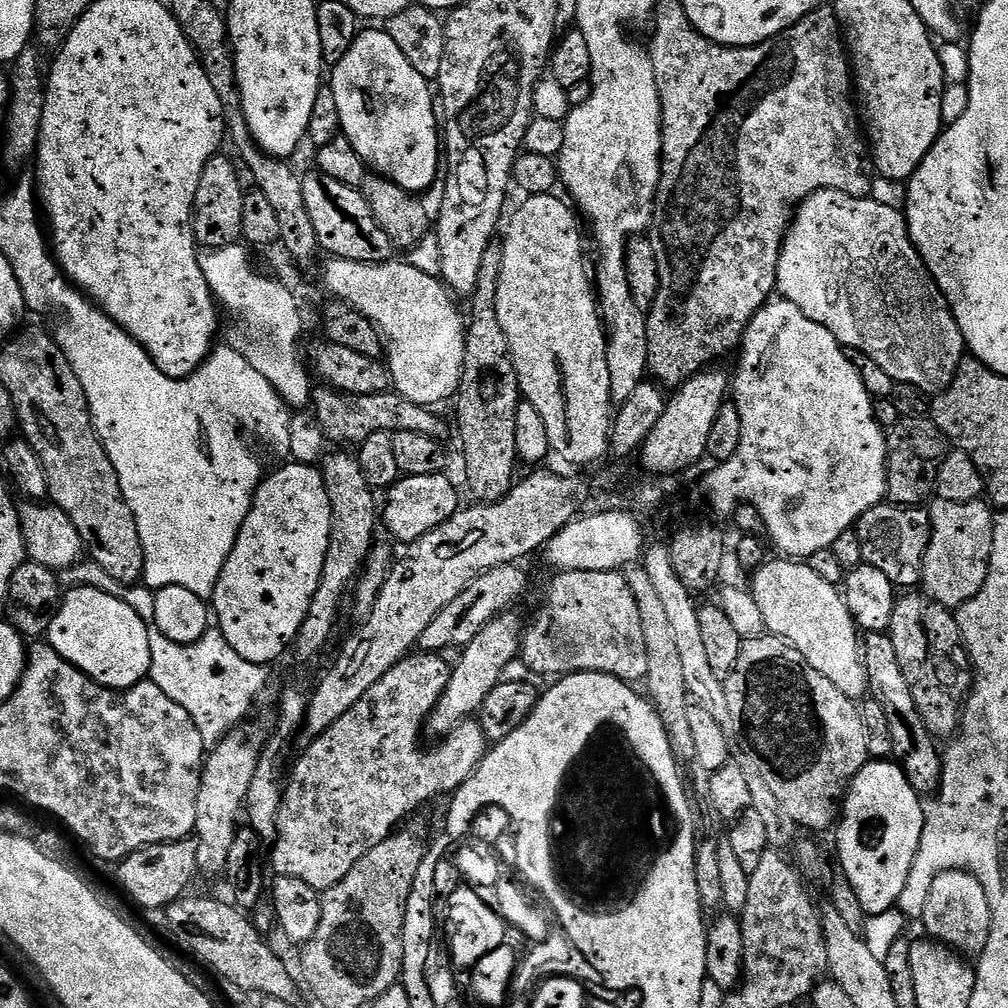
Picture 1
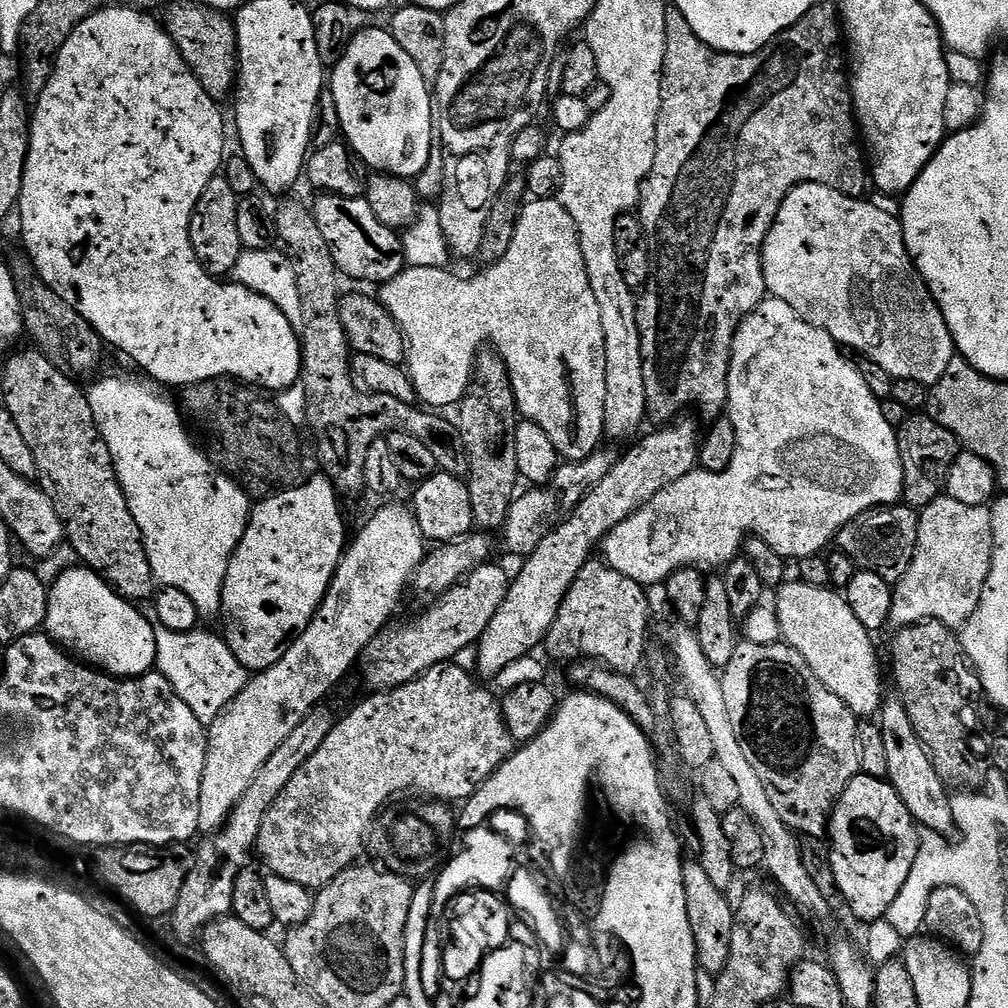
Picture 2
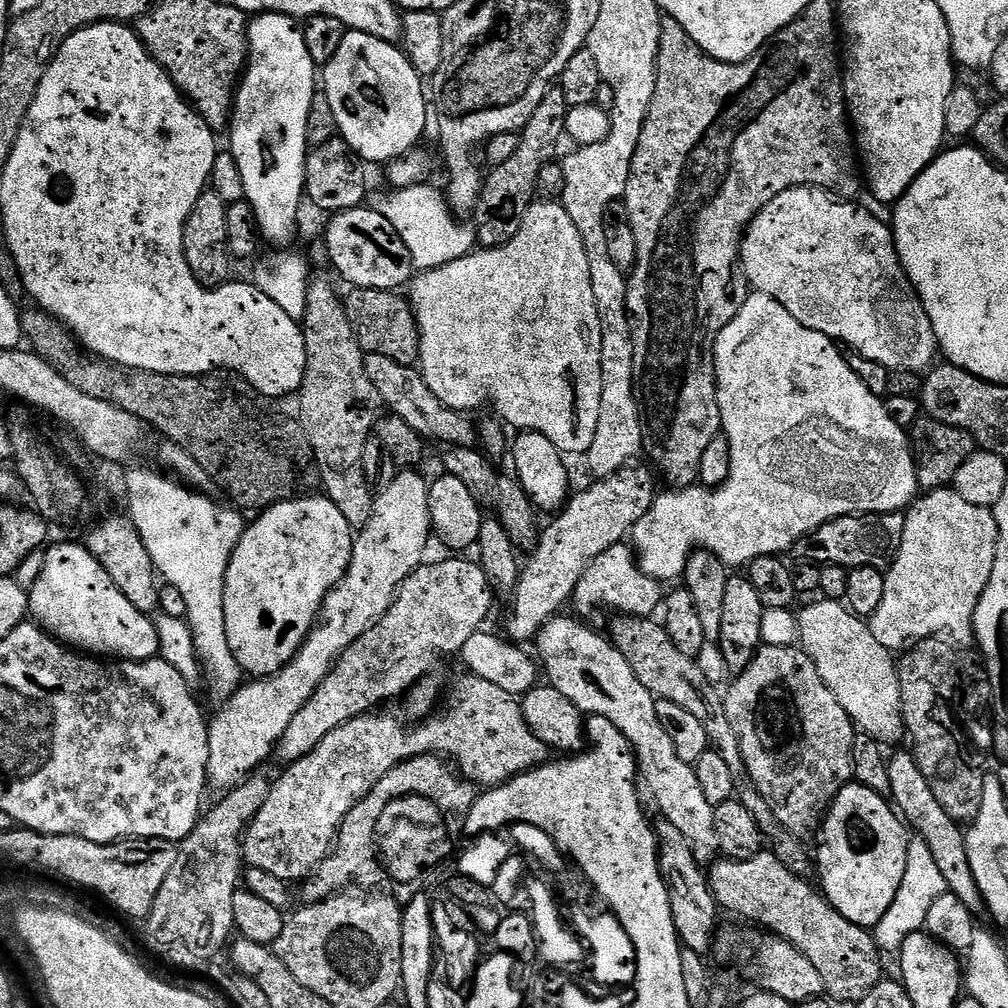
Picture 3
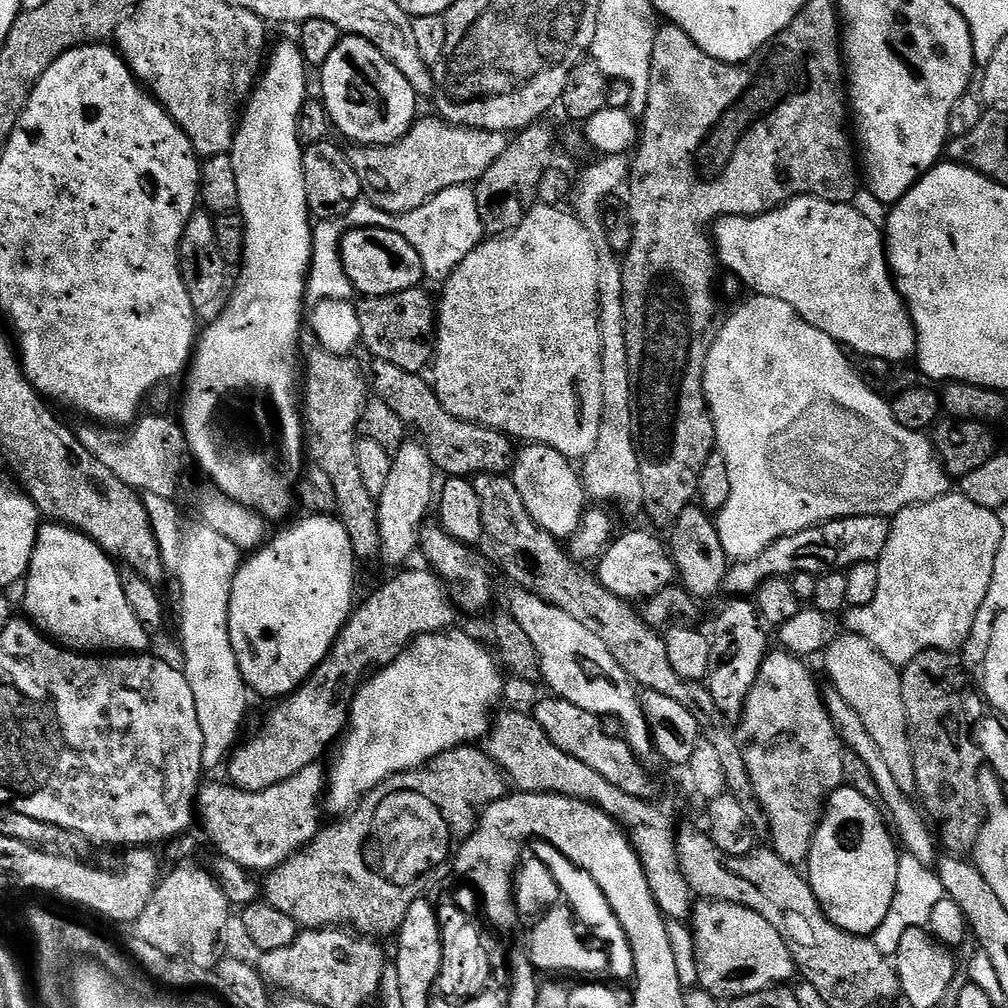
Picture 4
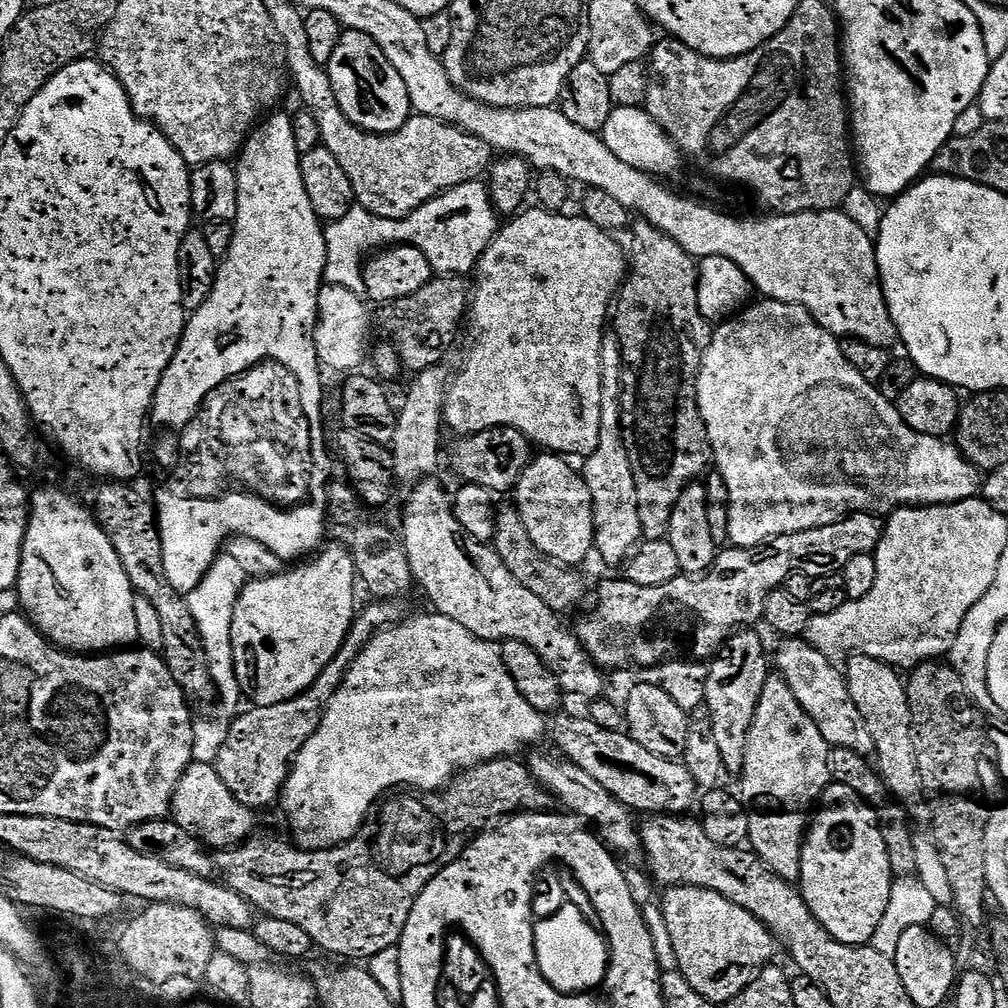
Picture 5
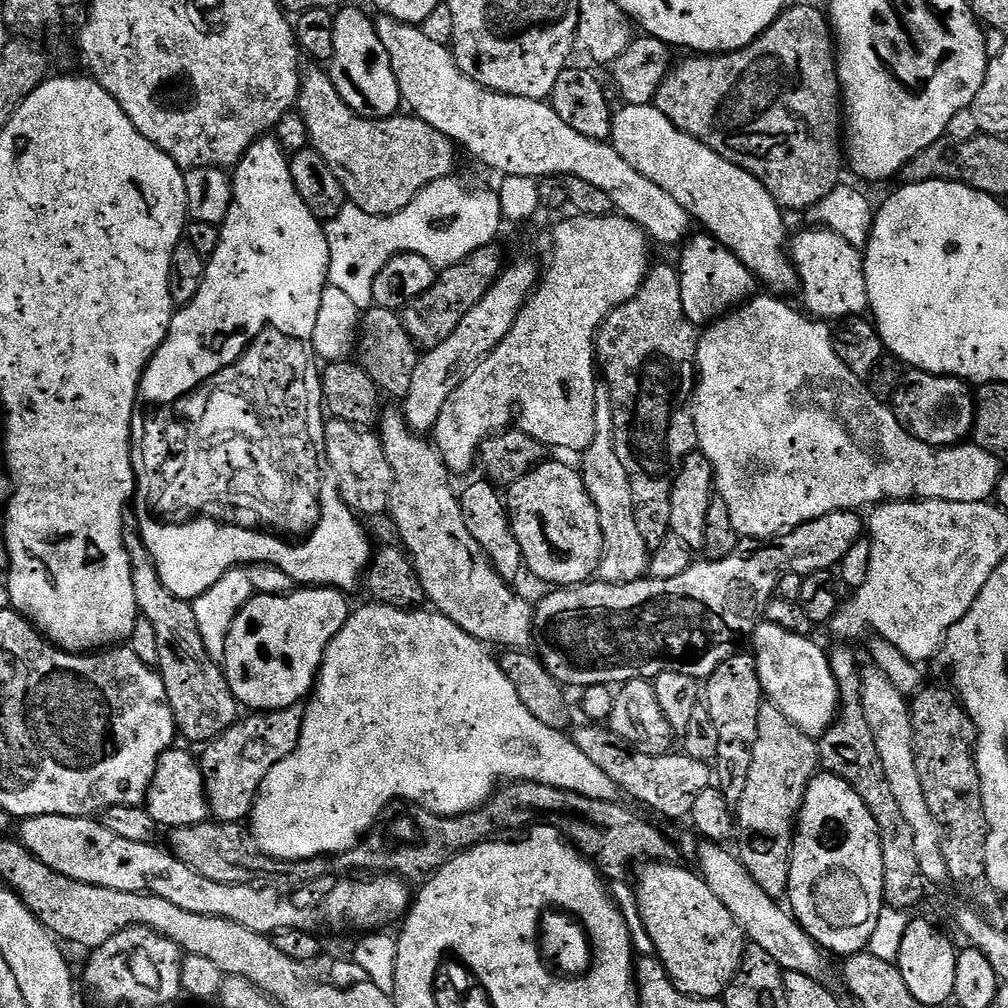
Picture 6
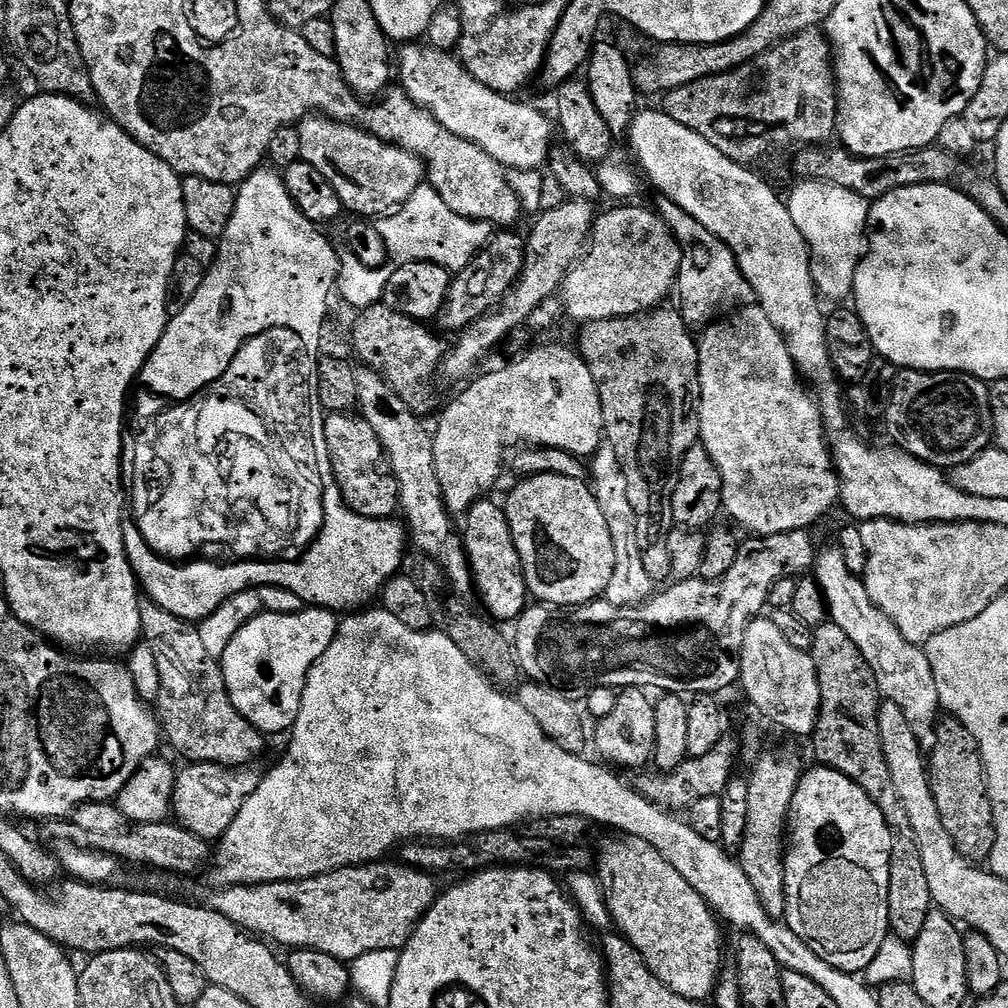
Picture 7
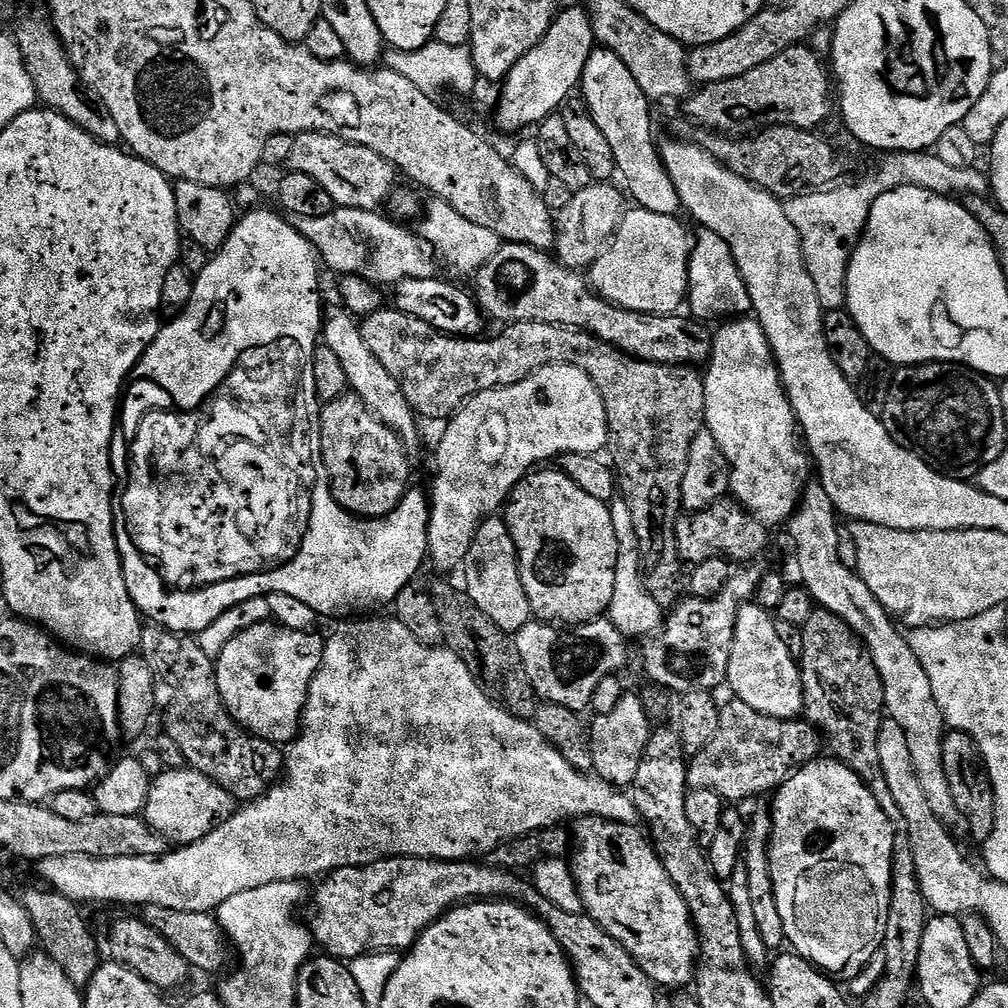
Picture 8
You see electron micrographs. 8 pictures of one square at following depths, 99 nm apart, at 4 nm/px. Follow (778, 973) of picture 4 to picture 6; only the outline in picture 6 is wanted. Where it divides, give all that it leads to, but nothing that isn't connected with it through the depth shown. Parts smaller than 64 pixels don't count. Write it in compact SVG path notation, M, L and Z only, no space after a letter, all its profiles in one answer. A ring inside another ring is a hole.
M648 862L639 869L640 877L634 880L635 907L654 942L656 956L682 995L719 1000L744 961L745 934L734 914L718 902L718 894L706 886L703 876L672 863Z

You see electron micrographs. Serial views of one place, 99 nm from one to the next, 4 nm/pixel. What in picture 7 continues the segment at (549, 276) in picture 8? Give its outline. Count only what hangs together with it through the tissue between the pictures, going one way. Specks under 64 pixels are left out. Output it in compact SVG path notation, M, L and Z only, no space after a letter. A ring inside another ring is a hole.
M512 230L497 231L474 259L455 273L452 285L448 288L448 298L438 317L438 324L446 331L456 334L469 328L474 321L501 304L510 289L516 285L516 279L524 269L526 240L523 235L515 236L514 233Z

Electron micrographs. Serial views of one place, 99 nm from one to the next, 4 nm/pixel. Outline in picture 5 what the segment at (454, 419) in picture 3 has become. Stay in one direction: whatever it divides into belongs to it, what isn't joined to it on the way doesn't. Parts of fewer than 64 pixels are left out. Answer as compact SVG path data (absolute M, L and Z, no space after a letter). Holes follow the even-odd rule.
M487 428L473 436L461 436L452 448L452 464L461 481L477 484L488 492L511 493L534 459L534 445L517 428Z

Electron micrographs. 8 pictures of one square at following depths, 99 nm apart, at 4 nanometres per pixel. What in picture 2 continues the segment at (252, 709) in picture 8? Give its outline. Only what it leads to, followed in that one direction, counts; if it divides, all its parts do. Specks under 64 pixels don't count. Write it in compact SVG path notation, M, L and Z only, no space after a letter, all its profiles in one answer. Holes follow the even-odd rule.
M326 478L317 484L308 484L299 491L287 491L286 493L275 493L266 499L259 501L253 507L252 514L248 518L248 525L242 534L242 538L236 547L236 553L232 555L230 566L226 570L226 578L224 579L224 593L220 599L222 609L222 621L224 620L224 629L222 635L227 640L230 650L234 650L234 658L238 658L238 662L242 662L242 666L248 669L249 673L255 674L266 670L270 666L274 666L274 662L278 662L278 658L282 658L282 654L286 654L286 650L290 650L290 646L296 639L303 634L306 626L316 617L317 610L324 600L325 594L328 593L328 587L332 581L332 575L336 573L336 567L340 564L340 559L344 557L344 549L346 547L346 536L344 540L344 516L340 513L340 500L335 486L331 480Z

